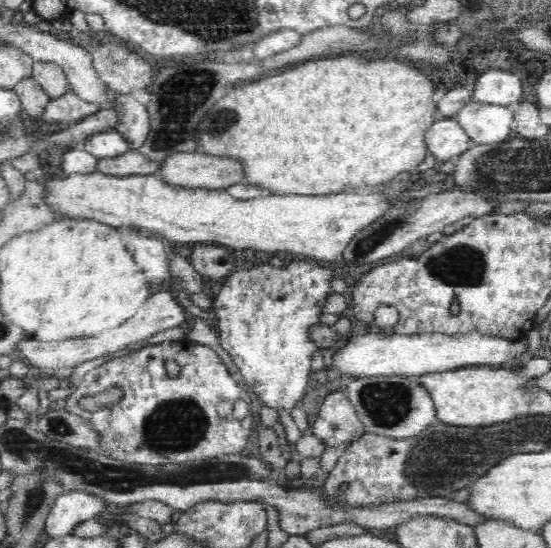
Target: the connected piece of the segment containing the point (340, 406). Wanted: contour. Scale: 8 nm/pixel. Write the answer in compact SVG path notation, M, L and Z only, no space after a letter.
M346 393L328 394L312 425L312 433L325 441L327 447L337 447L350 439L357 440L363 432L363 425Z

